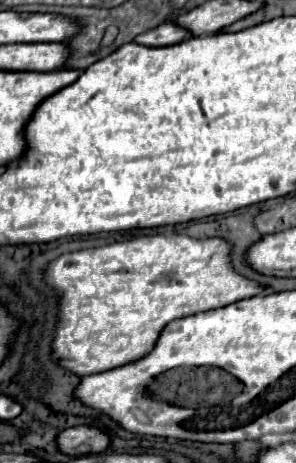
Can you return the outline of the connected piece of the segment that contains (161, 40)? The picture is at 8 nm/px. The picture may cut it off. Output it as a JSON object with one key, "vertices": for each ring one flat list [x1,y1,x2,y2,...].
{"vertices":[[168,21,168,23,160,23,158,27,150,29,148,33,140,33,140,37,136,37,134,43,146,45,146,47,168,47,168,45,176,45,176,43,184,41,186,37,188,37,188,31,184,31,176,23]]}

